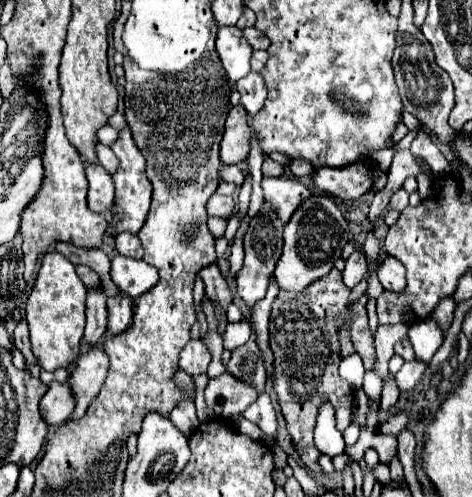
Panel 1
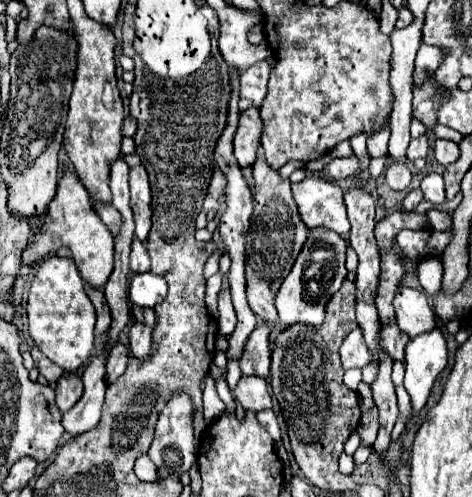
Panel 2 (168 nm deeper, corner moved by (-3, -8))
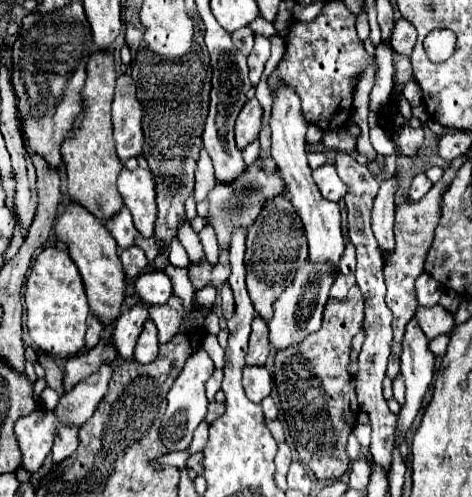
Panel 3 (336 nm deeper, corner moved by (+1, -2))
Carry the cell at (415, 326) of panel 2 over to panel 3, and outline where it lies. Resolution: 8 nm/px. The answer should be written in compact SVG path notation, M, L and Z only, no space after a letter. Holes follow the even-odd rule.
M439 304L431 306L431 308L417 306L415 318L417 318L421 330L427 334L427 338L435 338L439 334L447 334L453 330L453 314L449 314Z

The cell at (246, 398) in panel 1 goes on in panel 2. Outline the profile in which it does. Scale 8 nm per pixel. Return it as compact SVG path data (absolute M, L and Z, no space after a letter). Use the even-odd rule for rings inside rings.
M241 376L233 394L245 410L259 412L259 410L271 408L271 394L267 390L267 380L265 378Z

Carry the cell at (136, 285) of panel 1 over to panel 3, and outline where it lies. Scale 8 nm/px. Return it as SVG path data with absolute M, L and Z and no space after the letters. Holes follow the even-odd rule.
M143 272L135 280L135 290L145 304L165 304L171 296L171 280L165 272Z

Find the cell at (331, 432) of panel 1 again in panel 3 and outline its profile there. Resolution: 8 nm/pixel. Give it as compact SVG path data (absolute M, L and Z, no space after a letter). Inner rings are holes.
M357 424L353 428L353 434L357 436L357 440L361 444L361 450L367 450L369 448L369 438L371 438L371 428L367 424Z

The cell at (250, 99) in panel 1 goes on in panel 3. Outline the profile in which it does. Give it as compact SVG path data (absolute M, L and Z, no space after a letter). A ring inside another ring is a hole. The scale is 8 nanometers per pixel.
M257 36L255 38L255 46L251 50L251 54L247 56L247 64L249 64L249 80L253 86L259 84L265 62L269 58L269 40L265 36Z

